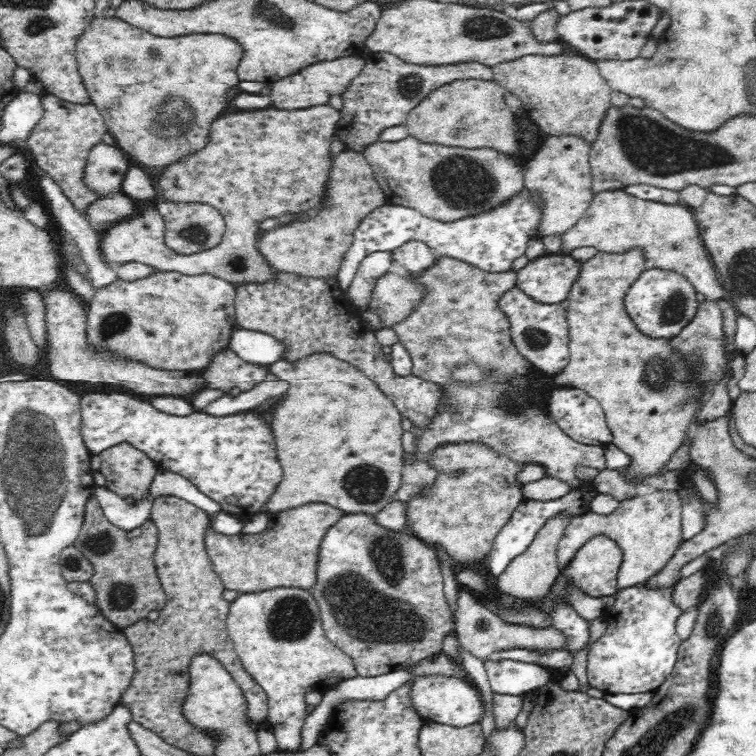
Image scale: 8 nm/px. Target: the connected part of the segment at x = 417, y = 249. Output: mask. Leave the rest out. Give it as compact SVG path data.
M408 240L404 246L396 248L390 254L392 254L394 262L408 268L410 274L418 274L424 268L430 268L430 264L434 264L434 260L438 258L438 254L420 240Z

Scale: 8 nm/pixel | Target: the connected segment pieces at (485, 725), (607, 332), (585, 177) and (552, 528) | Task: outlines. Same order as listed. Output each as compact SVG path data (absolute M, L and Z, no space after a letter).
M458 644L458 654L460 654L464 670L470 674L470 678L474 680L474 684L480 690L480 702L484 702L484 716L480 720L480 728L482 728L482 734L486 738L496 728L496 718L494 718L494 690L492 690L490 680L488 680L488 670L484 666L484 660L480 660L478 656L472 656L472 652L464 650L460 644Z
M628 248L626 252L598 252L594 258L580 264L580 274L568 294L568 326L570 326L570 362L554 376L560 388L578 388L588 396L596 398L606 412L608 428L614 436L612 444L618 446L630 458L630 464L620 472L630 484L642 484L646 478L662 476L666 464L682 448L688 434L692 432L692 422L696 414L706 404L712 394L710 384L698 382L692 372L688 356L674 348L668 338L654 338L640 332L640 326L630 318L624 300L632 284L642 272L646 272L648 260L642 248Z
M546 136L534 158L524 164L524 186L528 190L538 190L544 200L544 218L540 224L540 236L562 236L574 228L586 210L594 202L592 192L592 166L590 166L592 146L578 136Z
M556 514L552 516L540 530L538 534L534 536L532 544L528 546L528 550L520 556L516 556L514 560L510 560L510 566L496 578L496 586L502 590L502 592L508 592L516 598L524 598L524 600L538 600L542 596L546 596L546 592L550 592L556 576L560 574L560 568L558 568L558 542L562 540L568 524L572 522L574 518L570 514Z

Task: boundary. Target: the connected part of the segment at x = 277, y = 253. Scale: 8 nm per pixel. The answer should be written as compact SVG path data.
M342 150L338 156L334 156L332 162L324 208L316 210L312 216L302 216L298 224L266 230L258 240L258 252L274 272L294 272L312 278L336 278L346 252L354 244L354 230L358 222L368 212L384 206L386 202L388 198L376 182L366 156L354 150Z

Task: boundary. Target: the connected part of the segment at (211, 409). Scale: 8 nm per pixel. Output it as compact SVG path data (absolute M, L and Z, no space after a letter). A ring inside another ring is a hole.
M270 378L268 382L256 386L252 392L242 392L238 396L230 396L224 394L220 398L216 398L214 402L210 402L202 412L210 414L210 416L234 416L234 414L242 414L248 412L252 408L256 408L258 404L268 402L268 398L280 398L290 390L290 384L286 384L284 380L278 378Z

